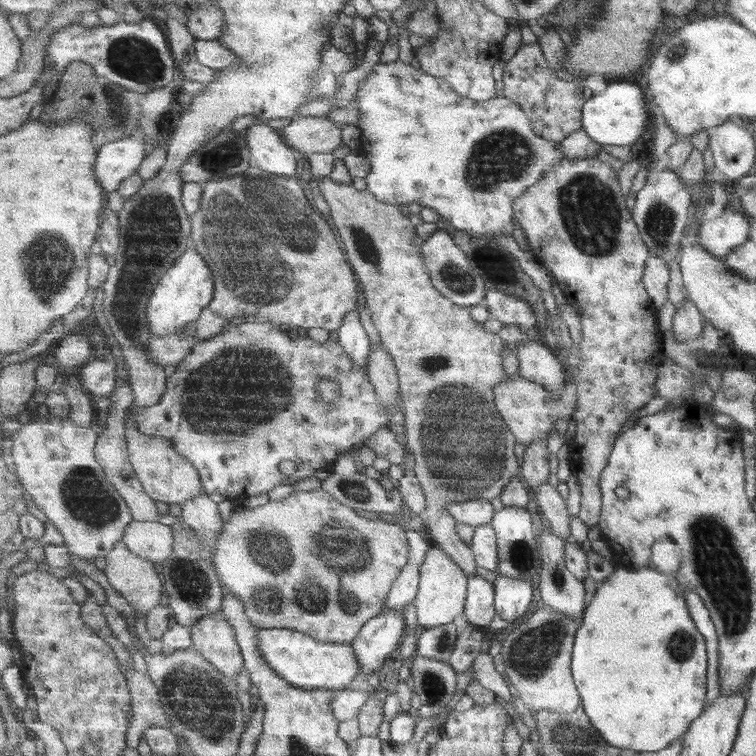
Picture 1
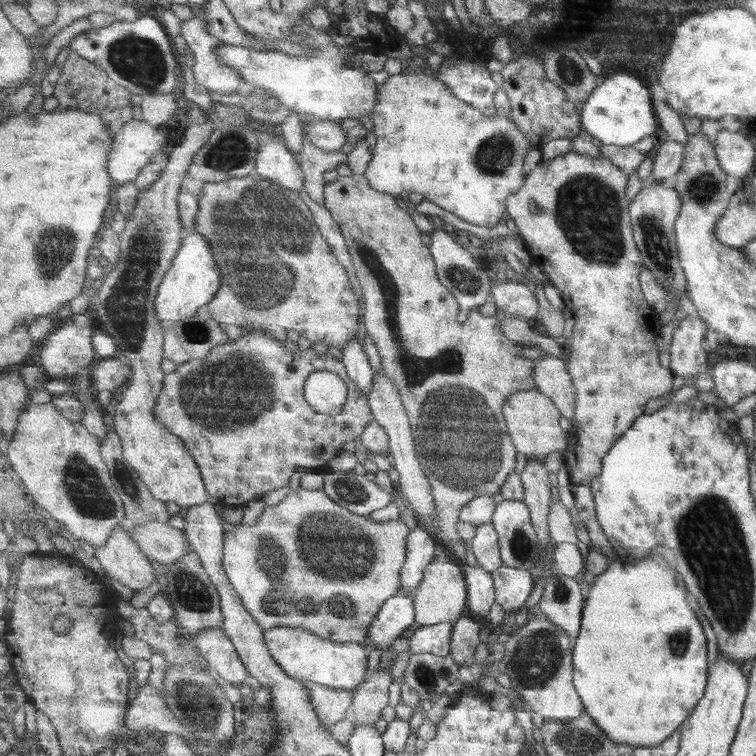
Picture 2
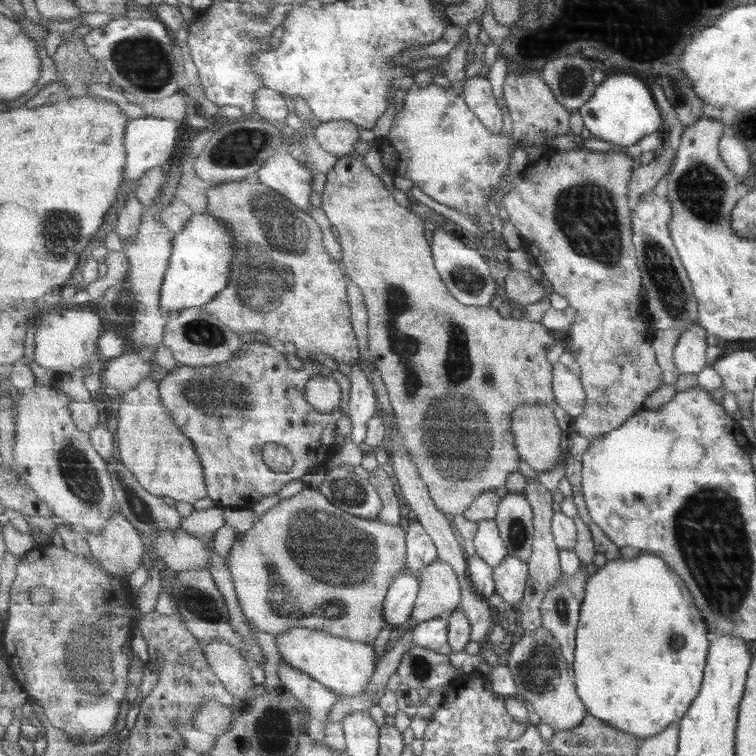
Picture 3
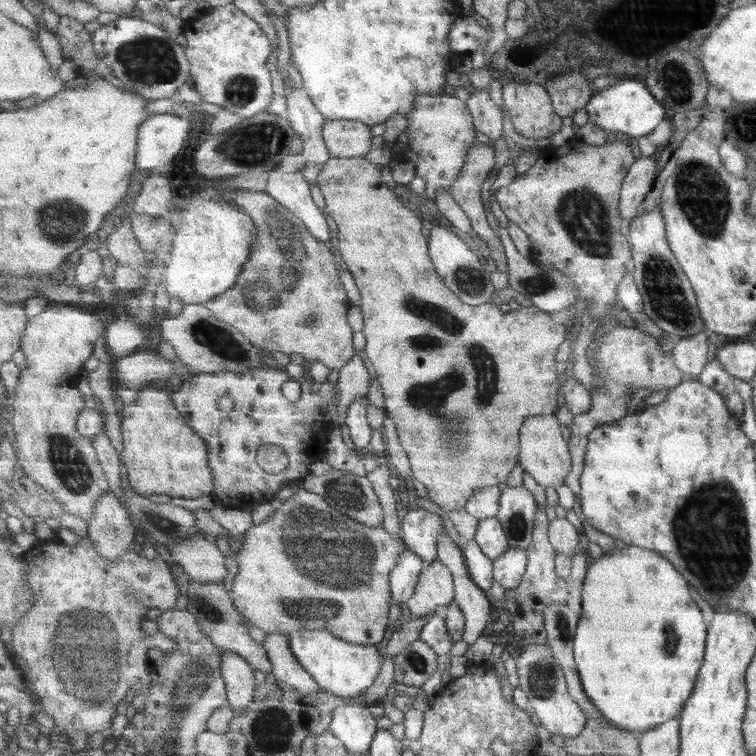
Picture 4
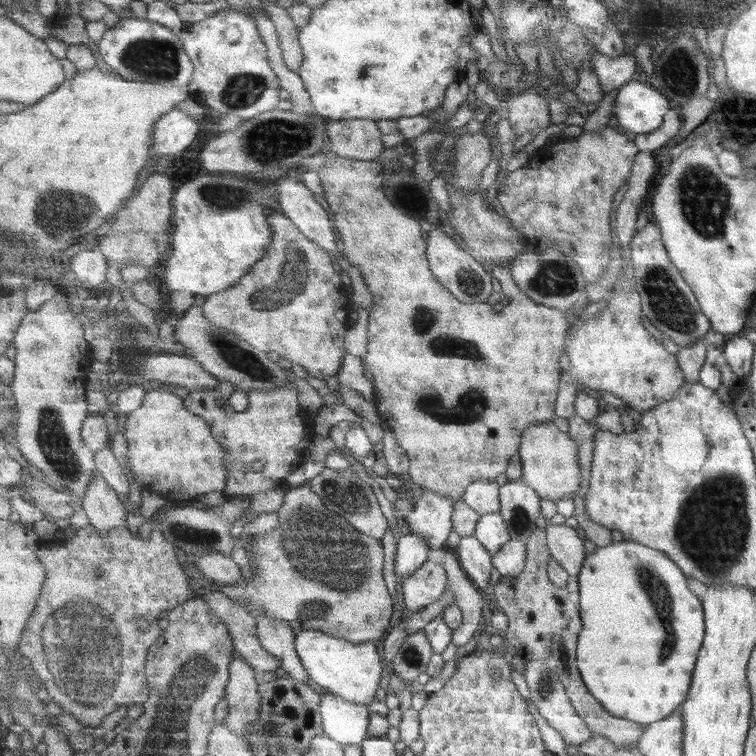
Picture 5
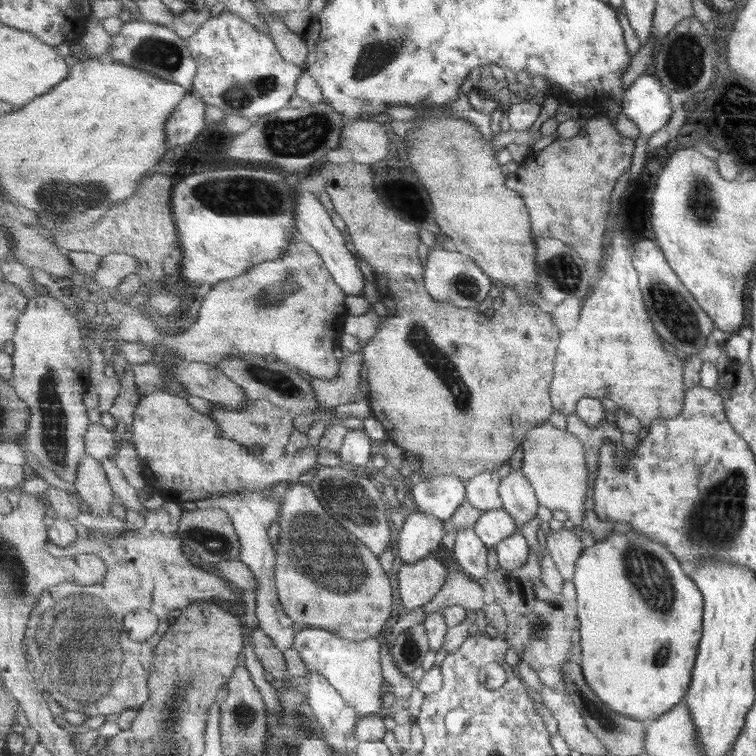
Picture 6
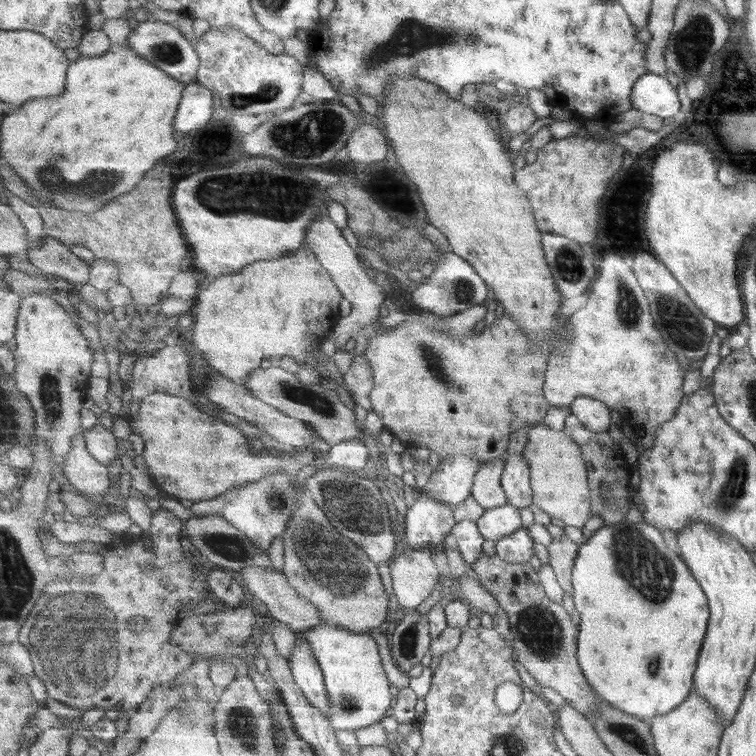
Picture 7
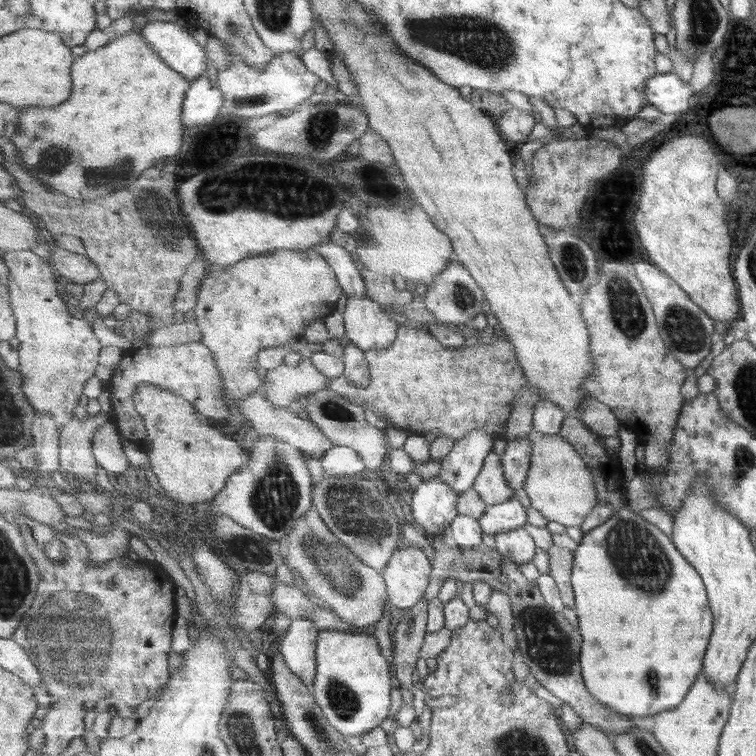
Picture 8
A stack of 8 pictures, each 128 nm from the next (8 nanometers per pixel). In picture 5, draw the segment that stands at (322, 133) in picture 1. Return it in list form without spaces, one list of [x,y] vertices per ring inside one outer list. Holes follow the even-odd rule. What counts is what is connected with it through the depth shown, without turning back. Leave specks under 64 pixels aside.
[[[351,119],[335,121],[328,124],[330,149],[342,157],[362,161],[377,161],[383,154],[383,134],[377,121]]]

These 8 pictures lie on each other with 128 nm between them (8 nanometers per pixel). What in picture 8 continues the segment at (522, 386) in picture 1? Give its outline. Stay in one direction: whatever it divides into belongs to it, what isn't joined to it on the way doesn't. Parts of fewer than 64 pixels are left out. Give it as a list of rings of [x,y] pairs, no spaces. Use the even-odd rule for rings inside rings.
[[[532,431],[529,439],[533,443],[533,456],[524,488],[530,497],[532,508],[547,521],[580,527],[591,511],[599,505],[596,481],[589,466],[560,434]]]

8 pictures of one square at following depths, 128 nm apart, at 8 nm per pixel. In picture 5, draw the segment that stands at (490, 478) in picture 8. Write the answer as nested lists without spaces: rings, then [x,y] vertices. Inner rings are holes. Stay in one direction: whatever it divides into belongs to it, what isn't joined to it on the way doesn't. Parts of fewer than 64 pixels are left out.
[[[479,481],[468,486],[462,500],[481,517],[501,513],[500,486],[494,481]]]

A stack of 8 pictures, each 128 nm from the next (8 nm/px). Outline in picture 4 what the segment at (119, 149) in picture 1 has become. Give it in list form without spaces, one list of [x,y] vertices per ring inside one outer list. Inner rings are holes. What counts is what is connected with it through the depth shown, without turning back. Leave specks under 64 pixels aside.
[[[176,114],[151,115],[140,126],[136,154],[136,168],[148,170],[169,164],[185,146],[189,138],[192,120],[185,120]]]

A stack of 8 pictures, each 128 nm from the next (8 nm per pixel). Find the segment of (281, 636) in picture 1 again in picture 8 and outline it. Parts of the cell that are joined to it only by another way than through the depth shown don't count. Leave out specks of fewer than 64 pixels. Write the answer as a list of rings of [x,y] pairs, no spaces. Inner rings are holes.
[[[340,630],[320,631],[316,648],[317,674],[313,692],[327,721],[345,736],[359,736],[385,726],[391,712],[390,664],[373,635]]]

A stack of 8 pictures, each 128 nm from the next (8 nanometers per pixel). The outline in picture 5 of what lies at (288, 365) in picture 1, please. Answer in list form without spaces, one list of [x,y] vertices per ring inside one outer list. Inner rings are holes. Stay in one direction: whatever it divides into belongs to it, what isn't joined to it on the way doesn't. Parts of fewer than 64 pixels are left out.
[[[223,381],[214,391],[190,391],[184,398],[185,406],[193,413],[204,418],[213,428],[213,437],[225,449],[225,463],[229,465],[227,485],[224,493],[230,496],[253,496],[255,493],[267,492],[281,485],[287,476],[291,476],[298,465],[303,463],[303,455],[299,456],[299,445],[307,445],[313,436],[313,422],[301,404],[299,390],[293,383],[268,391],[252,390],[247,397],[249,406],[244,411],[236,412],[230,405],[219,406],[217,400],[227,399],[237,386],[234,382]],[[251,462],[264,462],[261,473],[251,470]]]

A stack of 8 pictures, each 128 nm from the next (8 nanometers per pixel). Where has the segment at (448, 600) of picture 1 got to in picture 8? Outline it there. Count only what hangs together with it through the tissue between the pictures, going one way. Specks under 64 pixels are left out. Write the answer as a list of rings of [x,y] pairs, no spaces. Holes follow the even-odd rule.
[[[405,544],[397,549],[382,575],[391,604],[405,610],[416,606],[426,596],[432,563],[421,548]]]

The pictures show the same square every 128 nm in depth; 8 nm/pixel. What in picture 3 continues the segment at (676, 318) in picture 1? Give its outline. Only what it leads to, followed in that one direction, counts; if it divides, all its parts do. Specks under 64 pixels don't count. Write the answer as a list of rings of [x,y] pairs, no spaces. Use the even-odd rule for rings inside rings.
[[[697,324],[679,333],[673,347],[673,364],[676,373],[696,375],[705,363],[705,337],[707,333]]]

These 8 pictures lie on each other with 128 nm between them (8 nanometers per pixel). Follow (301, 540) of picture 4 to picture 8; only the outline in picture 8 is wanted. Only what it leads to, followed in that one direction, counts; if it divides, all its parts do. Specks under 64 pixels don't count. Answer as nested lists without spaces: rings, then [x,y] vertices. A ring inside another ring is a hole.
[[[314,507],[295,523],[288,537],[288,549],[284,554],[286,562],[291,569],[300,574],[306,586],[323,601],[326,608],[353,626],[374,626],[383,618],[385,604],[390,602],[384,577],[375,568],[365,564],[340,538],[337,538]]]

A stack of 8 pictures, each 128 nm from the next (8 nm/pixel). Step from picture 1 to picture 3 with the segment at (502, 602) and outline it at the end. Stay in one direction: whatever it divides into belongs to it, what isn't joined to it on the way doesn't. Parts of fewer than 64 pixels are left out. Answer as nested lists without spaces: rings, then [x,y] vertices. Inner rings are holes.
[[[511,555],[494,569],[496,592],[505,602],[508,613],[523,600],[529,581],[529,570],[528,562]]]

